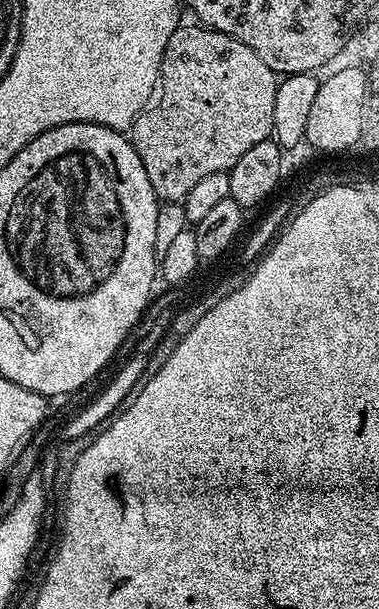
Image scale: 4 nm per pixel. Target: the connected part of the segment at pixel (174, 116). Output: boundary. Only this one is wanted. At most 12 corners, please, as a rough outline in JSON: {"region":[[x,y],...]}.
{"region":[[179,25],[128,131],[163,203],[274,132],[274,70]]}

